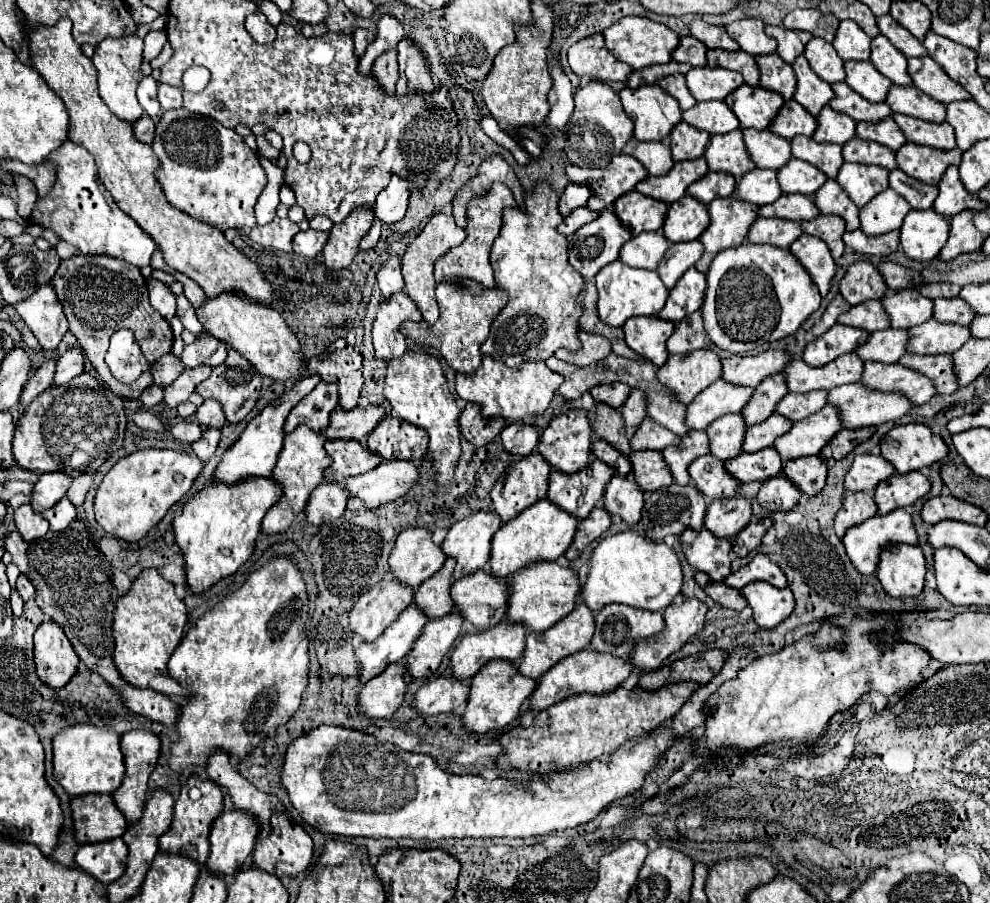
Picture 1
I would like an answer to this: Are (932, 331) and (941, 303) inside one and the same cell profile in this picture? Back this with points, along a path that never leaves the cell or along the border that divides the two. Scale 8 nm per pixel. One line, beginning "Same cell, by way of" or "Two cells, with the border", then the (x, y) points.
Two cells, with the border (933, 317), (934, 320), (942, 322), (942, 324), (959, 324), (960, 326), (969, 327)

